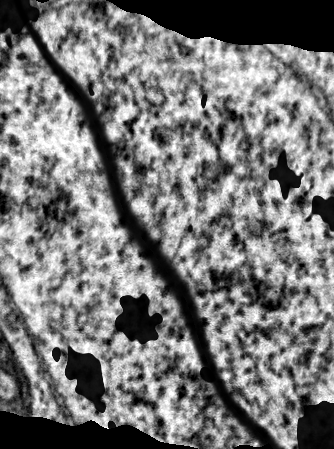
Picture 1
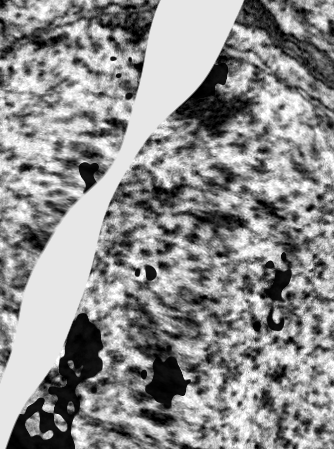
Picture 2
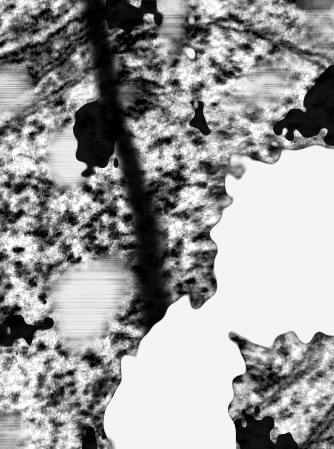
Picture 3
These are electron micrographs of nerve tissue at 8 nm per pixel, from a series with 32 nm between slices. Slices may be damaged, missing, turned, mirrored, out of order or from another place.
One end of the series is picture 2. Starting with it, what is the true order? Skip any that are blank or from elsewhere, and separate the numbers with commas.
2, 3, 1

